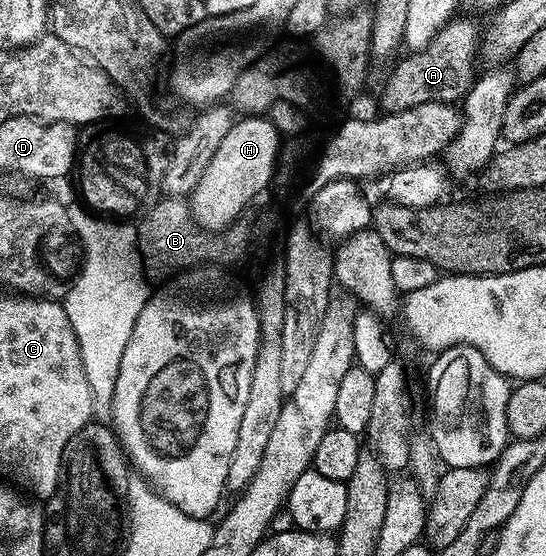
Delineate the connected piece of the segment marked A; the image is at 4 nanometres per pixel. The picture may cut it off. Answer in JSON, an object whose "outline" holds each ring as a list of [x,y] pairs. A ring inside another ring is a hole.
{"outline":[[[455,16],[434,39],[432,39],[423,50],[409,53],[407,56],[399,57],[394,64],[394,71],[390,74],[384,89],[381,91],[382,102],[387,111],[407,110],[420,104],[429,102],[449,102],[458,104],[465,99],[466,94],[474,86],[474,79],[478,66],[478,26],[470,18]]]}

